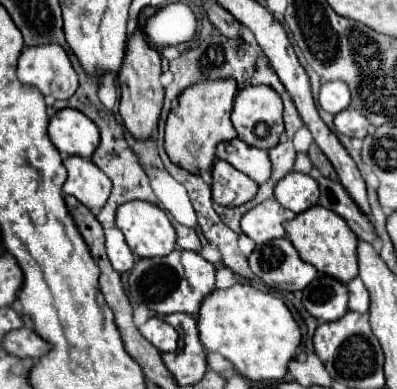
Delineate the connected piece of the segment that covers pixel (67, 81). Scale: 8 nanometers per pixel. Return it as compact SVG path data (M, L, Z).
M59 44L25 48L19 56L17 76L23 84L35 86L53 100L71 98L79 86L79 76Z

